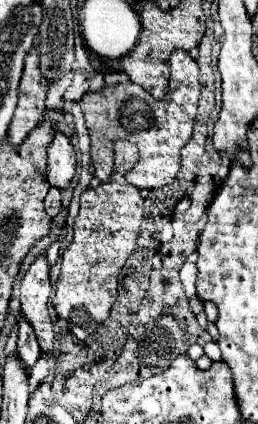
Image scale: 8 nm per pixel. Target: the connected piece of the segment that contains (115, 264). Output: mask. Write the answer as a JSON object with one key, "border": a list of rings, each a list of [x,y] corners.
{"border":[[[118,140],[114,144],[114,156],[116,156],[114,166],[118,166],[118,168],[112,172],[110,182],[100,184],[98,188],[88,188],[80,196],[80,212],[74,222],[74,238],[72,238],[72,244],[62,254],[62,274],[56,282],[56,296],[52,300],[58,316],[68,320],[70,330],[76,338],[80,338],[80,334],[84,336],[84,330],[88,330],[94,324],[102,324],[110,316],[110,310],[118,298],[120,270],[122,270],[124,262],[128,260],[128,256],[134,252],[136,238],[140,232],[144,198],[140,196],[140,190],[136,186],[130,186],[124,180],[124,172],[128,172],[134,166],[134,162],[138,160],[138,150],[128,140]]]}

